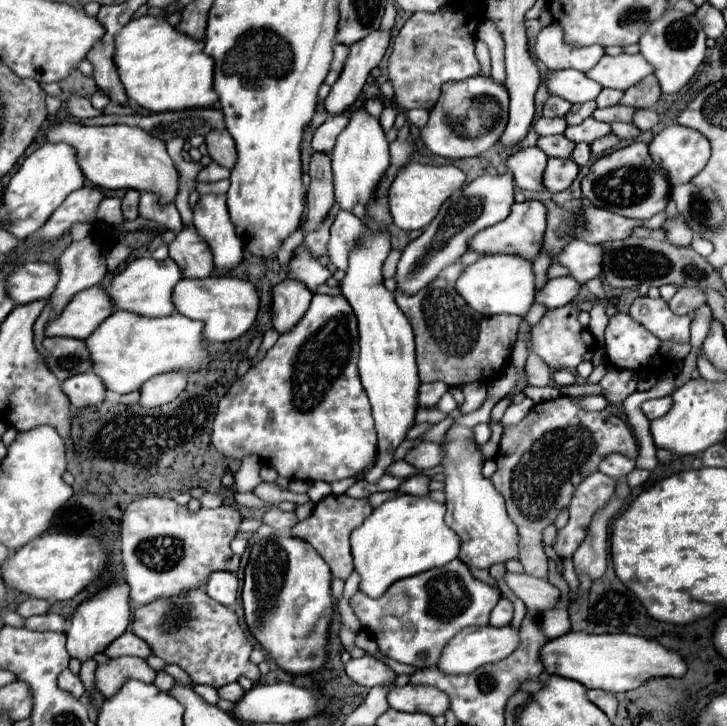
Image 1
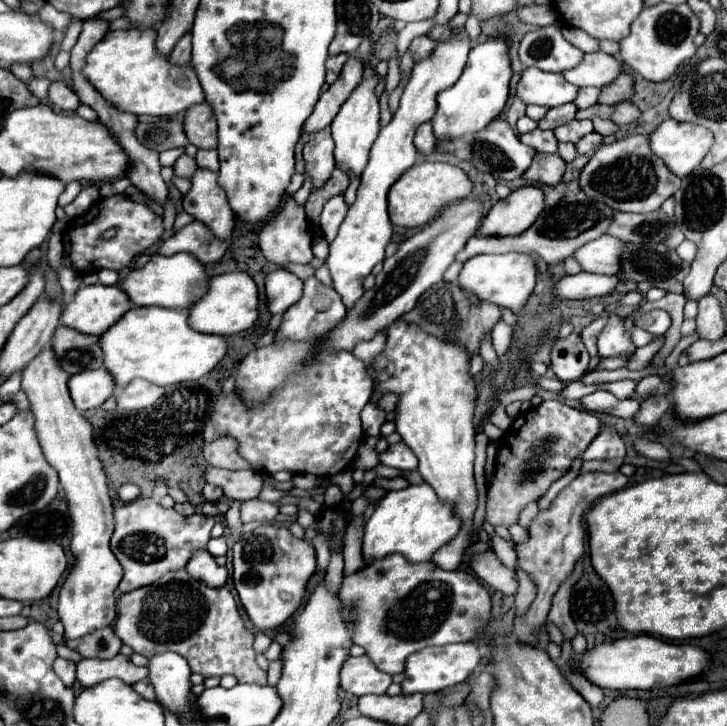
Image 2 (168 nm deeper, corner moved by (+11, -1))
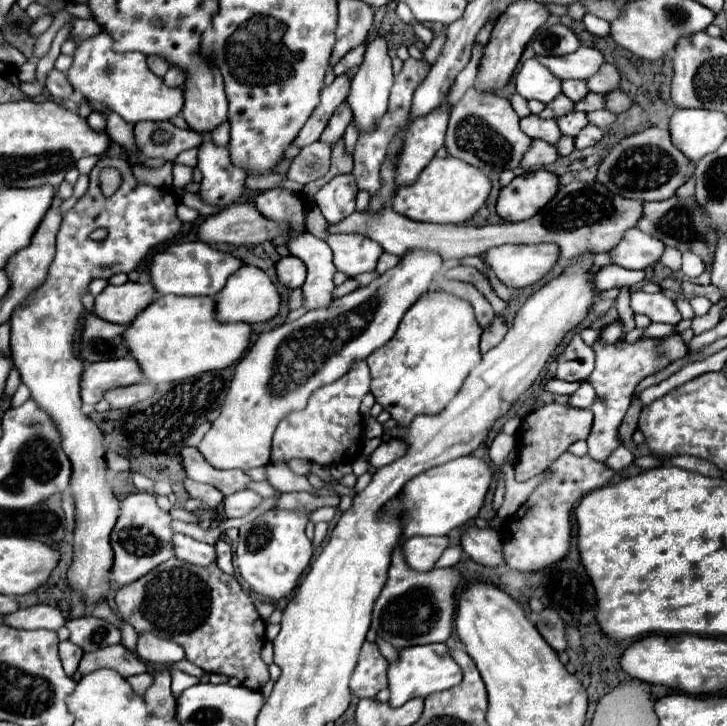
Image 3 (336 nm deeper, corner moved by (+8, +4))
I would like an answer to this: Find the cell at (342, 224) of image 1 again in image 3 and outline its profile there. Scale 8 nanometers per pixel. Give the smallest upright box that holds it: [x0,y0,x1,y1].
[314,174,356,222]

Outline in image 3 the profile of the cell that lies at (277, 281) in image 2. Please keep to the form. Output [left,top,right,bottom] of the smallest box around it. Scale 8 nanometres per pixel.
[276,256,306,288]

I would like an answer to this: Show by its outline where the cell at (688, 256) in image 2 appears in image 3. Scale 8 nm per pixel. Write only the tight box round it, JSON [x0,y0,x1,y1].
[682,252,704,278]

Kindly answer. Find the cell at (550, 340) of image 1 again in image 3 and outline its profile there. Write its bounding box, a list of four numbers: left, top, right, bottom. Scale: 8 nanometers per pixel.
[558,336,594,382]

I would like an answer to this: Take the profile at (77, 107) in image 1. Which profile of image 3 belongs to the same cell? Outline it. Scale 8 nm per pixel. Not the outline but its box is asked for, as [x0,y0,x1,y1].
[46,68,74,98]

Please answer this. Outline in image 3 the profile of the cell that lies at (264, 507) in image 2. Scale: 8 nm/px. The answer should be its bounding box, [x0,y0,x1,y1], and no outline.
[224,490,262,518]

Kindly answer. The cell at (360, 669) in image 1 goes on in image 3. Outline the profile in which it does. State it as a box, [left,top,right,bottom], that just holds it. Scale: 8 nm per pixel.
[350,640,388,698]

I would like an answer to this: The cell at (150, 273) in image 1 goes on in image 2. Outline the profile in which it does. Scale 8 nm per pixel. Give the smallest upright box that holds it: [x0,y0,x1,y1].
[121,253,205,309]

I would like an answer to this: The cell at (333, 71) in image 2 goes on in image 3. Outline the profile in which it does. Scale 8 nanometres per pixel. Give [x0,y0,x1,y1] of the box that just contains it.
[332,46,364,76]

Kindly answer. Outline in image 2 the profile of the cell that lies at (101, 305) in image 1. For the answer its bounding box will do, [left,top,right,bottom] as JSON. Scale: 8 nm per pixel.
[61,285,131,335]

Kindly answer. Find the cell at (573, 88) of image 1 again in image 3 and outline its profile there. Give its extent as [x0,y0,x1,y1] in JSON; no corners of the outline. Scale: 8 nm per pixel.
[516,58,560,104]

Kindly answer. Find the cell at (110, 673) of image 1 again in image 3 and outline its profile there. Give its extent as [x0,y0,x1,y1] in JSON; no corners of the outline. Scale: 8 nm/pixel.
[80,644,148,678]

